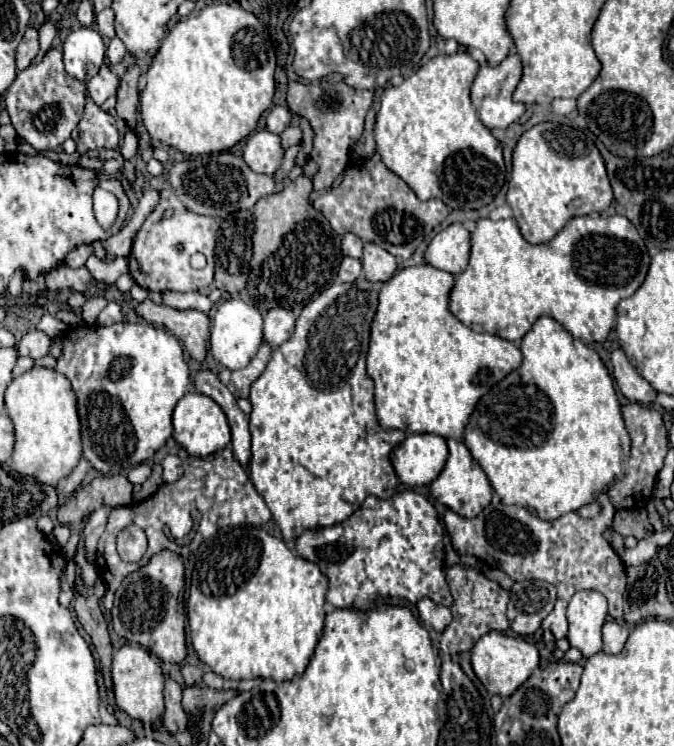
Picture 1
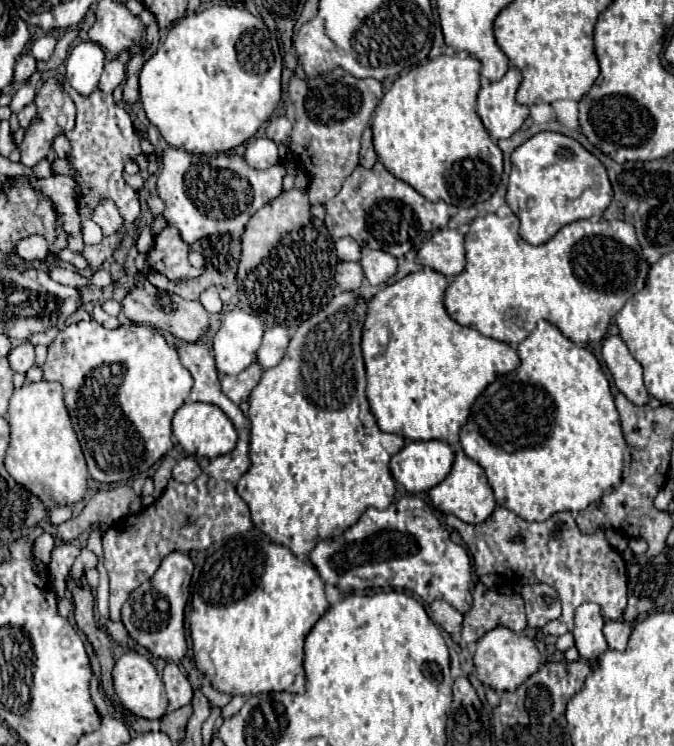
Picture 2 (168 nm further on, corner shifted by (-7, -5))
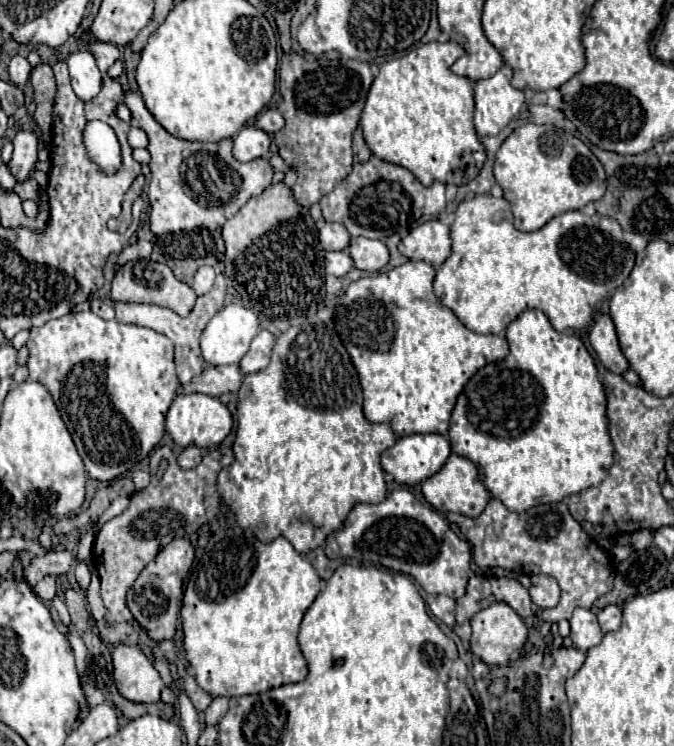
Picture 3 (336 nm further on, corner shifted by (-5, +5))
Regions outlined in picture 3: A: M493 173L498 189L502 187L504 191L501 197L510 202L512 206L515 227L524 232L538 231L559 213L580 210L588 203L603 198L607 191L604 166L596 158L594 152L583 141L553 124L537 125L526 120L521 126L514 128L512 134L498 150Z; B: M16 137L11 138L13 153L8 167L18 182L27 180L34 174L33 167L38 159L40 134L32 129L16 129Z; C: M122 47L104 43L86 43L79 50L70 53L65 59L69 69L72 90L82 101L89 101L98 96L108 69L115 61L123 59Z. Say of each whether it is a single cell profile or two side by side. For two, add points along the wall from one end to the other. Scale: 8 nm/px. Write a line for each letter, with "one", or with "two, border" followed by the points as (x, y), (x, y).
A: one
B: one
C: two, border (84, 46), (93, 55), (96, 66), (102, 75)

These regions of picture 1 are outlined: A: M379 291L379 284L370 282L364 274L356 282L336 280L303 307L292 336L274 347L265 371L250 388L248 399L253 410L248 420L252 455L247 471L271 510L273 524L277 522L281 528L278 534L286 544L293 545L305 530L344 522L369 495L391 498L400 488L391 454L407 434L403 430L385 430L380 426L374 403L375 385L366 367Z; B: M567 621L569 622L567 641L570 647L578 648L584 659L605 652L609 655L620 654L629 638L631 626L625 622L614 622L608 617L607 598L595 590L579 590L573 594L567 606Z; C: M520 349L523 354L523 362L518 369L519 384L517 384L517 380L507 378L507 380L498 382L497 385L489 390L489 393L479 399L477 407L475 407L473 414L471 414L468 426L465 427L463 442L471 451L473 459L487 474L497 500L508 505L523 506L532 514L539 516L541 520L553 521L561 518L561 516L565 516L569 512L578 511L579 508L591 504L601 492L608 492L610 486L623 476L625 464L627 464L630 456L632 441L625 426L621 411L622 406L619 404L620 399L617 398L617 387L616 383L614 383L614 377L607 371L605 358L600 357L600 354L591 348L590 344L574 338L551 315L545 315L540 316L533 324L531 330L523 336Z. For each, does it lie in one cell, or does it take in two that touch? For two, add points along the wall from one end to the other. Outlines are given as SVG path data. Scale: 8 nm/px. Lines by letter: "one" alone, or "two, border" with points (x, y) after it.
A: one
B: two, border (609, 619), (601, 628), (602, 651)
C: one

